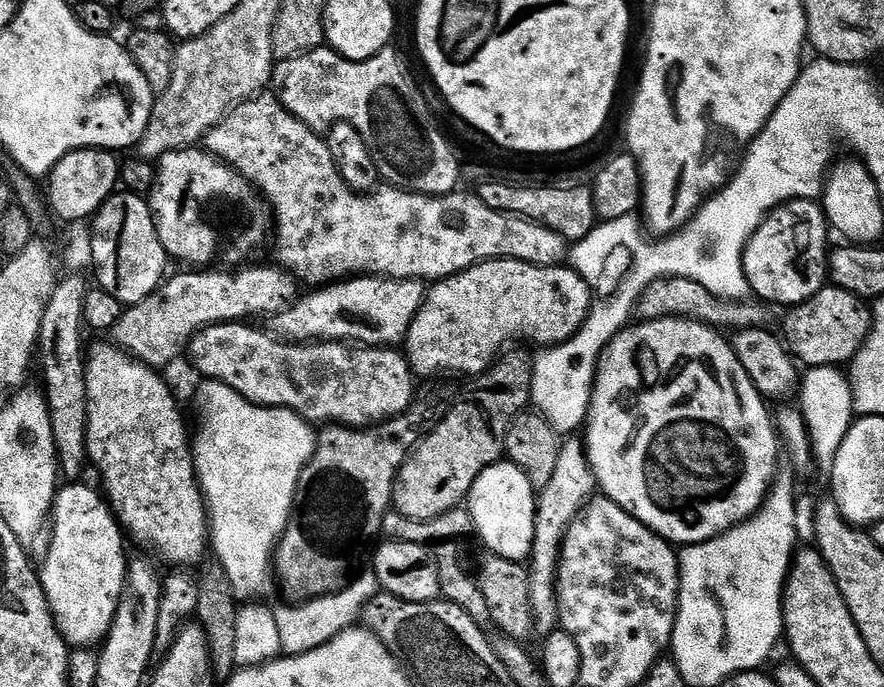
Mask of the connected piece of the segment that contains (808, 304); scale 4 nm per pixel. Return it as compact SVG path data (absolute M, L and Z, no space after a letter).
M827 287L821 292L813 291L803 304L785 311L788 313L784 316L782 343L788 349L789 356L805 369L843 365L853 355L863 333L857 297L838 287Z

